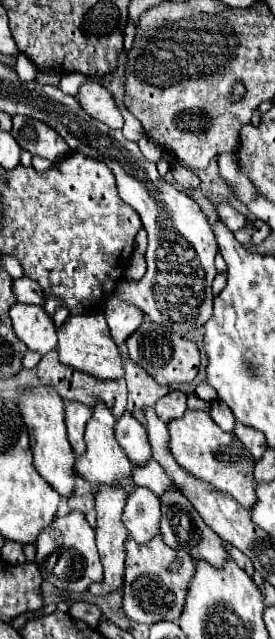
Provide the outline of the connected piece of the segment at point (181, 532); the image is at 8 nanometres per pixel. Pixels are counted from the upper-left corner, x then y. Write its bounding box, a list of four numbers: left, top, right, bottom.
[161,492,227,570]

